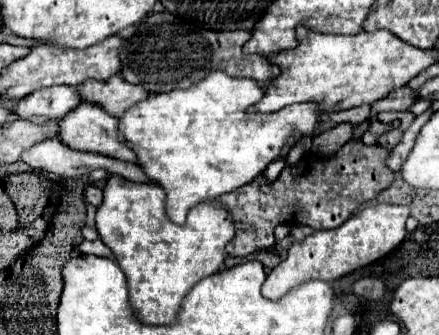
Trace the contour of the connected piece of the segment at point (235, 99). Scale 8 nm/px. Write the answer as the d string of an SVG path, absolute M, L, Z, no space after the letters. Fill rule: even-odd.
M215 70L187 90L151 94L123 114L119 138L137 152L143 172L165 188L171 222L183 224L195 204L217 200L253 182L271 162L287 156L299 138L323 128L319 102L293 104L271 114L247 112L247 106L257 104L265 90L265 84L253 78L233 78Z

